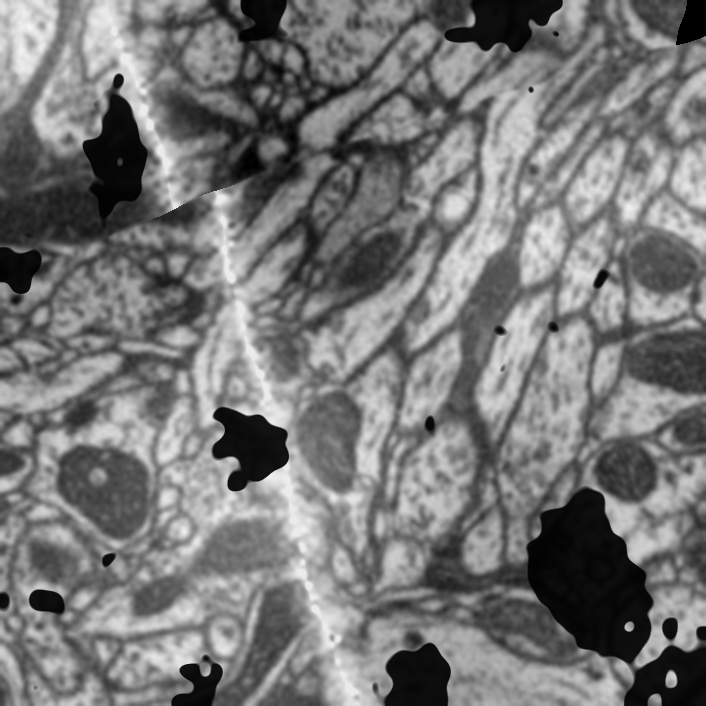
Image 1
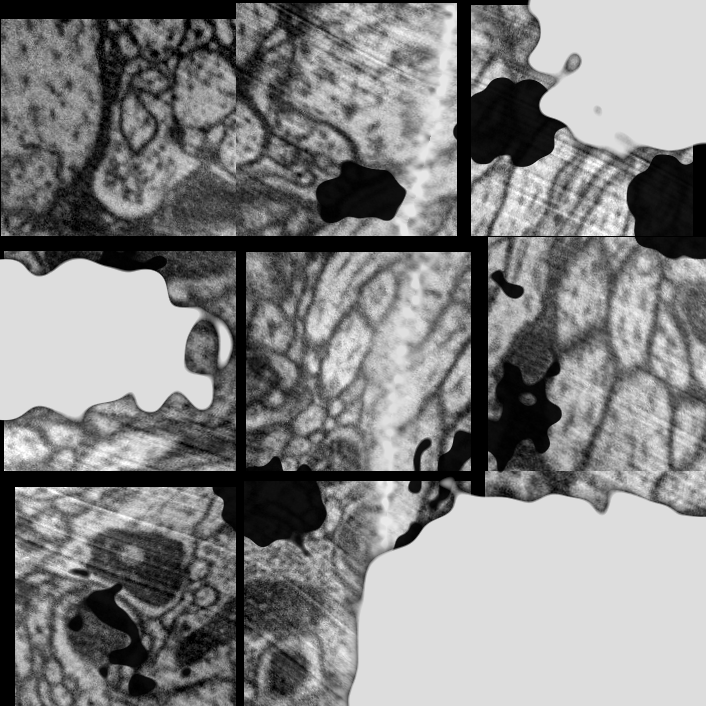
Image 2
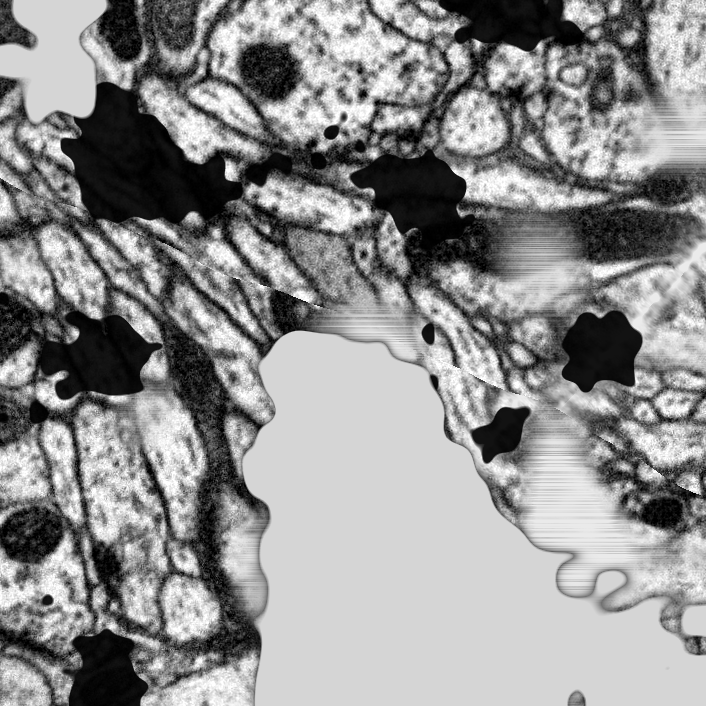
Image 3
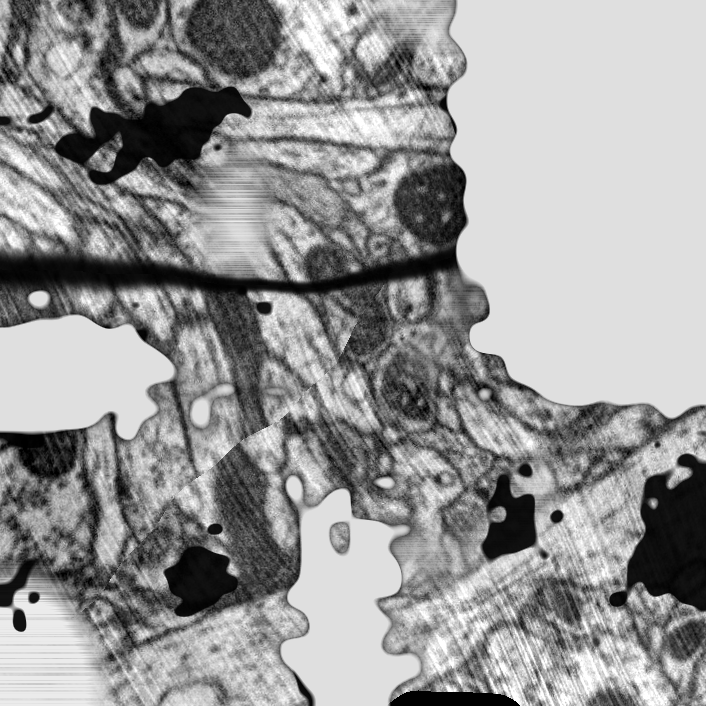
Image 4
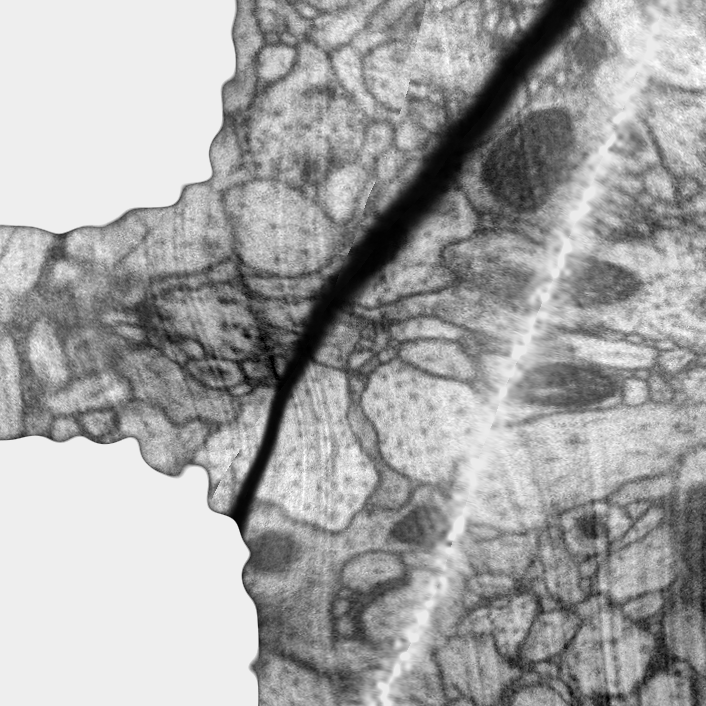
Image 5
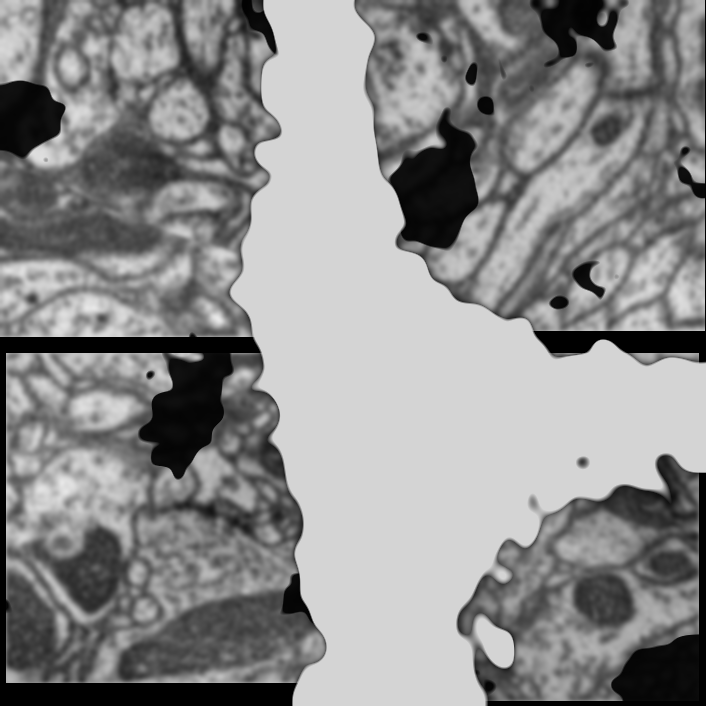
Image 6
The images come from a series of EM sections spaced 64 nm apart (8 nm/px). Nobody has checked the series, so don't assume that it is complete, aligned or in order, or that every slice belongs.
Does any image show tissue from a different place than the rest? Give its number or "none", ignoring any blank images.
5

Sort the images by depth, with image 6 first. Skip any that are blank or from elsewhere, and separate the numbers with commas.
6, 2, 1, 3, 4

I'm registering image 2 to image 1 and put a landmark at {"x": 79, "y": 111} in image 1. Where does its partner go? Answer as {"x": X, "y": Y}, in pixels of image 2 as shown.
{"x": 129, "y": 180}

